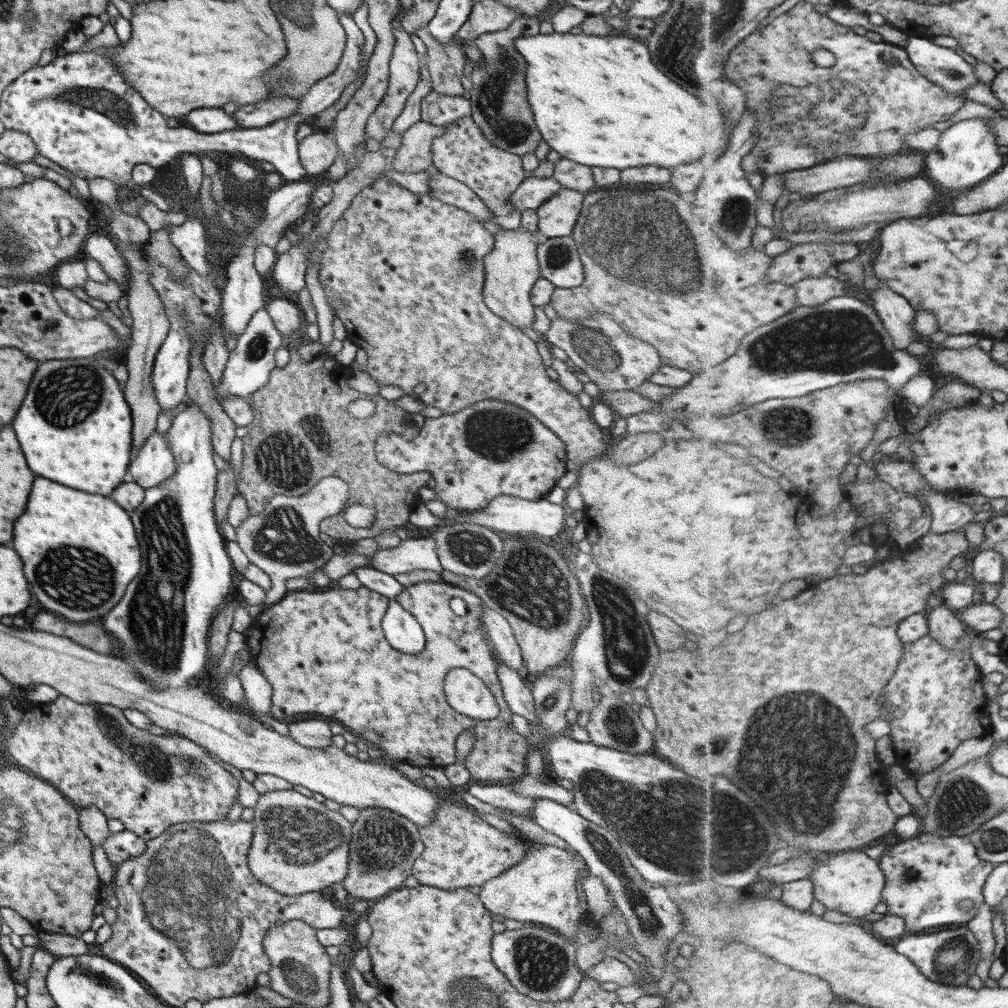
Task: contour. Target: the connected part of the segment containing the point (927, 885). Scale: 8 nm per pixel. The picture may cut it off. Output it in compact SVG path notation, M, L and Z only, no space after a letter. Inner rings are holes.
M922 832L918 837L912 840L906 840L906 842L899 842L898 844L891 846L880 858L884 872L887 874L887 890L885 890L883 902L888 904L889 912L887 914L902 915L907 920L908 932L922 932L922 930L932 930L932 928L940 928L940 926L948 926L948 924L968 924L971 920L974 920L978 916L980 907L986 903L985 888L987 887L988 879L991 878L991 874L995 871L996 864L992 861L984 860L979 853L977 844L973 841L971 835L968 836L944 836L940 834L934 834L933 832ZM964 900L973 900L975 905L969 909L962 908L962 902Z

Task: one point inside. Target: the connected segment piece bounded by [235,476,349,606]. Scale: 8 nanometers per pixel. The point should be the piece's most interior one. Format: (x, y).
(284, 541)

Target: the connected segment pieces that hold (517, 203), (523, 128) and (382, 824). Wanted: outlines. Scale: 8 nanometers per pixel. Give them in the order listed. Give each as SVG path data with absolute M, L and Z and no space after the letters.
M526 176L516 192L512 194L510 203L520 213L526 210L537 210L562 189L562 185L553 176L548 178Z
M520 16L504 30L484 33L472 42L481 52L483 61L476 65L470 79L472 89L467 92L470 97L474 122L480 127L484 136L497 147L522 156L534 153L542 136L534 124L532 108L528 104L528 88L526 88L526 60L520 56L515 47L515 40L523 36L540 34L541 22L536 17Z
M368 808L359 811L359 819L353 822L349 846L347 877L343 880L348 900L372 900L389 895L412 875L416 858L424 850L419 827L405 816L384 808Z

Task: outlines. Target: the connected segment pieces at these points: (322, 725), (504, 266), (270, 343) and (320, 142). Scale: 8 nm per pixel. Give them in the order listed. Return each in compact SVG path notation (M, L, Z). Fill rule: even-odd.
M306 720L287 724L288 736L308 748L328 748L333 745L330 725L322 720Z
M524 228L516 230L502 229L494 233L494 249L482 262L485 268L483 299L493 314L506 320L510 325L524 331L534 324L534 309L531 290L541 277L538 261L538 242L534 232Z
M266 309L256 311L248 322L246 330L237 337L236 348L229 352L221 384L214 386L216 398L234 395L246 400L250 399L252 394L269 381L270 372L276 367L274 354L278 348L282 348L282 342L284 342L284 336L276 329Z
M327 132L312 133L299 143L299 159L301 160L302 166L306 169L308 176L319 175L328 171L339 153L340 150L337 142L328 138Z

